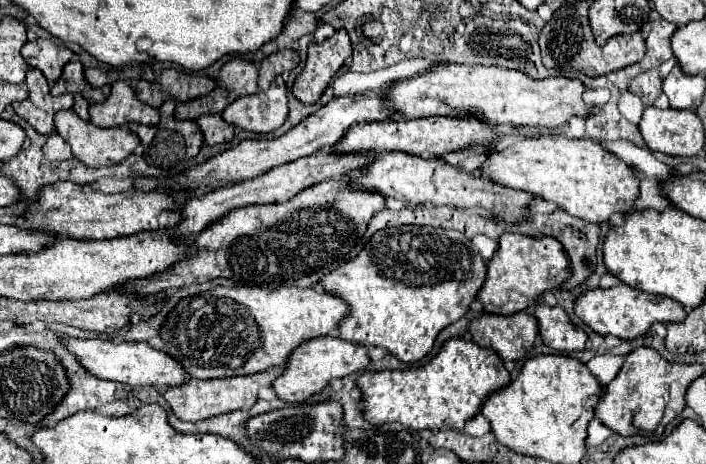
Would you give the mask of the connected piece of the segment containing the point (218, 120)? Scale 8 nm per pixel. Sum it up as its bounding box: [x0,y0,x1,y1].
[197,115,235,145]

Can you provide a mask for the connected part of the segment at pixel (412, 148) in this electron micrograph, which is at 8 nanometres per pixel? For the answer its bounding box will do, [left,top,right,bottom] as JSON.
[333,117,497,155]

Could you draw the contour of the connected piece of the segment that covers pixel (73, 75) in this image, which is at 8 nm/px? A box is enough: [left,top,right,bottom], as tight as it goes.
[51,59,93,103]

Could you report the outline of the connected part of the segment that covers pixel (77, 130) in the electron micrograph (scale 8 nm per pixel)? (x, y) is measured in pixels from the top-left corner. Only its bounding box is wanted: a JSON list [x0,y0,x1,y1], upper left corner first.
[55,111,139,167]

